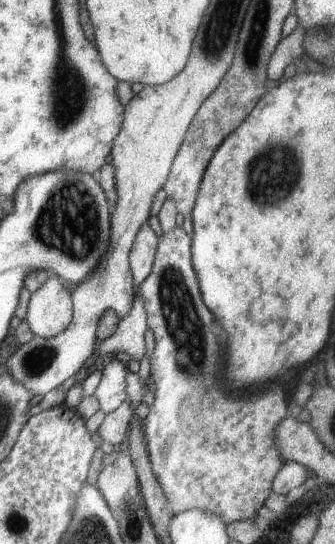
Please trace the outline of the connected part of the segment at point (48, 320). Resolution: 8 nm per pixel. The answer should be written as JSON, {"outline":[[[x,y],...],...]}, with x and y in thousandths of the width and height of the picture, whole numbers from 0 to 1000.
{"outline":[[[155,509],[93,539],[72,590],[101,618],[146,623],[209,597],[215,564],[209,535],[170,509]]]}

